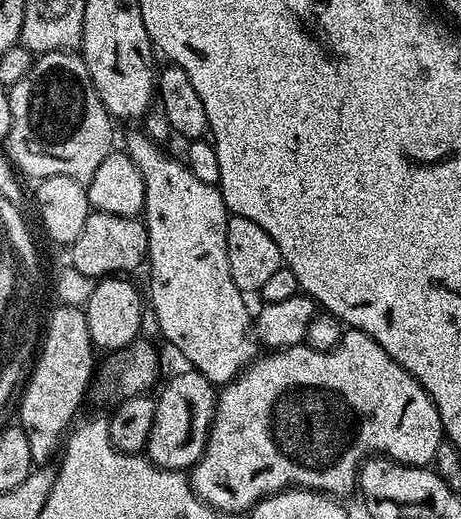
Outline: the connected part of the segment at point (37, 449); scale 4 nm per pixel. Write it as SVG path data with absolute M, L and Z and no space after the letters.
M60 304L58 308L48 321L46 318L45 332L34 358L35 370L32 371L31 378L30 373L26 378L27 386L26 381L22 386L23 398L19 401L17 417L17 423L25 431L25 439L29 439L31 460L39 467L46 466L46 461L55 452L60 452L65 434L76 420L75 412L82 407L83 396L86 393L88 396L92 388L93 374L97 369L97 350L91 343L86 312L73 305Z

